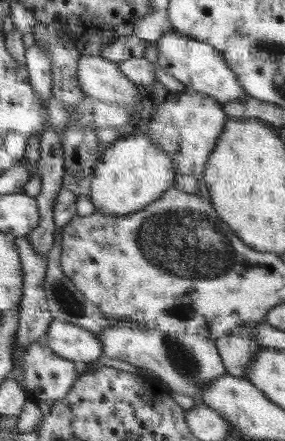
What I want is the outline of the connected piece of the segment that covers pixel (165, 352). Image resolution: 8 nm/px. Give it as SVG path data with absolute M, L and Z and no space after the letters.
M108 327L96 334L102 339L104 352L108 358L125 360L140 369L148 370L164 379L173 391L192 397L196 402L203 398L203 388L227 374L226 365L219 355L215 339L187 332L162 332L154 329L134 329L129 327Z

